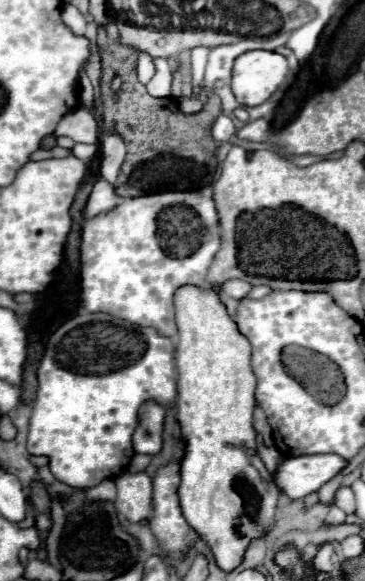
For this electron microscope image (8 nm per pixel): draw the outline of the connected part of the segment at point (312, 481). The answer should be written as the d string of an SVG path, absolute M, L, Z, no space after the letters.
M335 453L289 457L279 465L275 483L285 495L299 501L305 495L319 491L319 487L343 471L345 465L347 461Z

